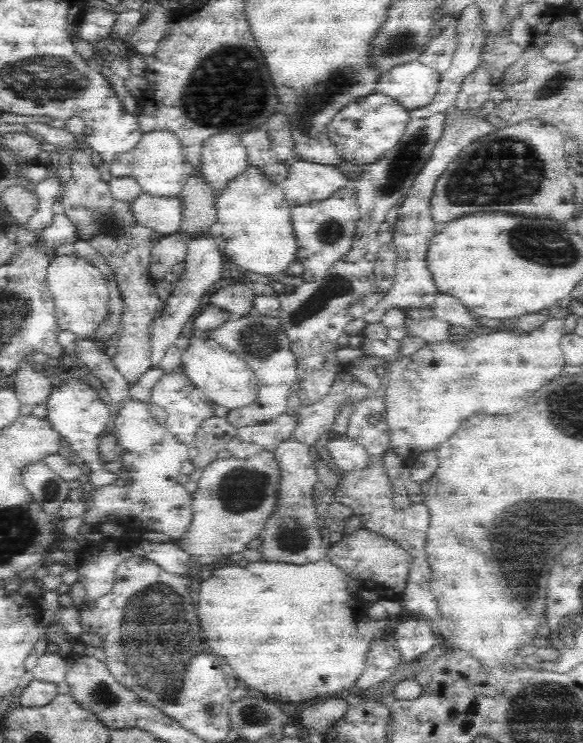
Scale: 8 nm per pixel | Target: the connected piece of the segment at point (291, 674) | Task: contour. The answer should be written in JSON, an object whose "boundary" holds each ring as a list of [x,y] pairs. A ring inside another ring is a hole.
{"boundary":[[[326,554],[322,556],[322,560],[318,562],[310,562],[302,565],[290,564],[286,562],[252,562],[250,566],[242,568],[242,566],[224,566],[224,568],[216,568],[212,571],[212,576],[208,580],[204,580],[200,584],[200,594],[198,594],[198,622],[200,622],[200,628],[204,632],[204,638],[210,646],[210,650],[218,656],[224,656],[226,662],[232,666],[236,678],[240,682],[244,682],[248,688],[252,690],[258,690],[262,694],[266,694],[266,698],[270,700],[282,700],[284,702],[304,702],[304,700],[310,700],[310,698],[318,698],[318,696],[334,696],[336,692],[340,692],[338,695],[344,695],[344,691],[354,691],[354,684],[358,680],[365,668],[366,652],[370,650],[370,642],[376,638],[376,636],[384,636],[389,633],[393,624],[384,619],[373,619],[368,615],[358,612],[356,616],[356,610],[358,608],[354,604],[354,598],[350,596],[348,592],[348,585],[346,584],[347,575],[339,567],[336,566]]]}

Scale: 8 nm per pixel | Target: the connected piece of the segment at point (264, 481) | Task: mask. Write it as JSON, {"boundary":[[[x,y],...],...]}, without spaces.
{"boundary":[[[261,451],[248,459],[225,458],[211,462],[201,474],[197,489],[191,493],[194,518],[190,529],[175,543],[190,557],[206,560],[209,556],[238,558],[248,542],[258,538],[264,524],[277,510],[280,469],[274,453]]]}

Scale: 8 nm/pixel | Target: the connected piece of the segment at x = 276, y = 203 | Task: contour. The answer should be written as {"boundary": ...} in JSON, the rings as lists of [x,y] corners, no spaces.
{"boundary":[[[250,167],[239,174],[224,188],[224,192],[215,198],[217,221],[222,224],[221,236],[226,241],[225,254],[234,264],[247,270],[247,274],[280,274],[288,266],[297,262],[299,251],[296,235],[291,222],[291,206],[284,199],[280,185],[264,177],[263,167]]]}

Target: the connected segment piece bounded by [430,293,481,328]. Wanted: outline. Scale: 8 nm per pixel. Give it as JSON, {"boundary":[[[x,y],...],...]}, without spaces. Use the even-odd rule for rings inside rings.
{"boundary":[[[438,293],[430,307],[434,317],[450,326],[474,328],[481,324],[481,321],[476,321],[476,316],[472,316],[468,310],[464,310],[464,306],[458,302],[458,298],[452,298],[450,295]]]}

